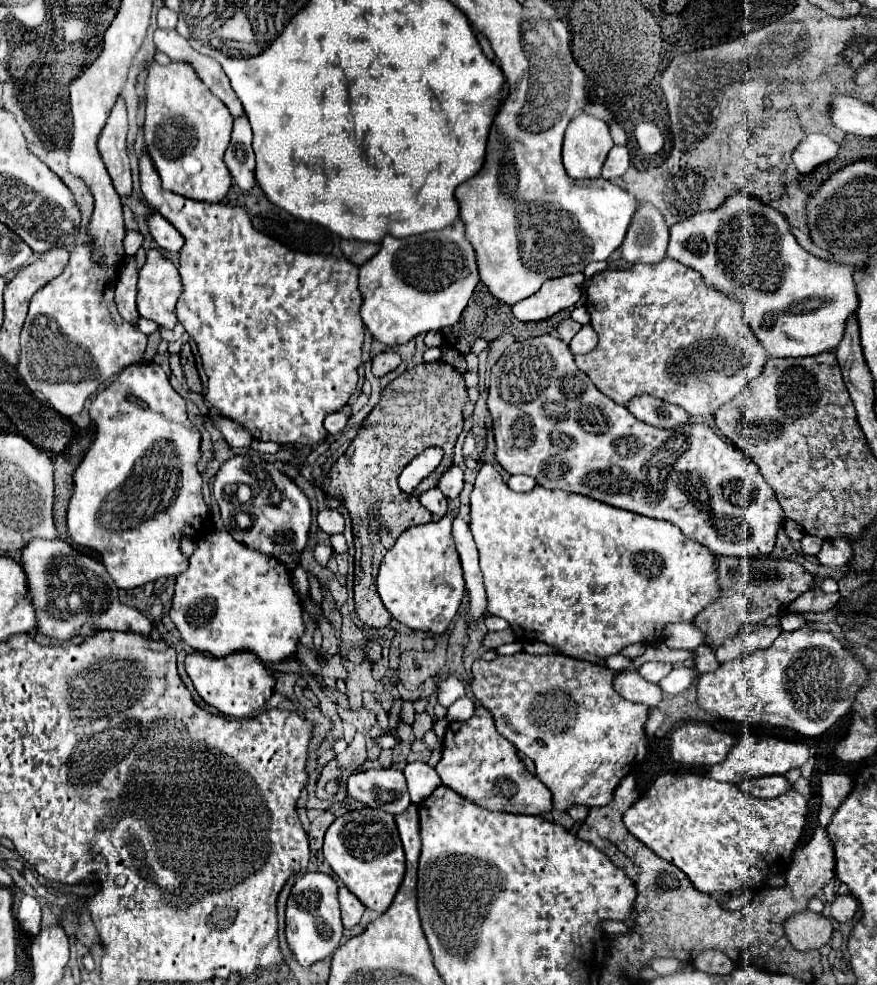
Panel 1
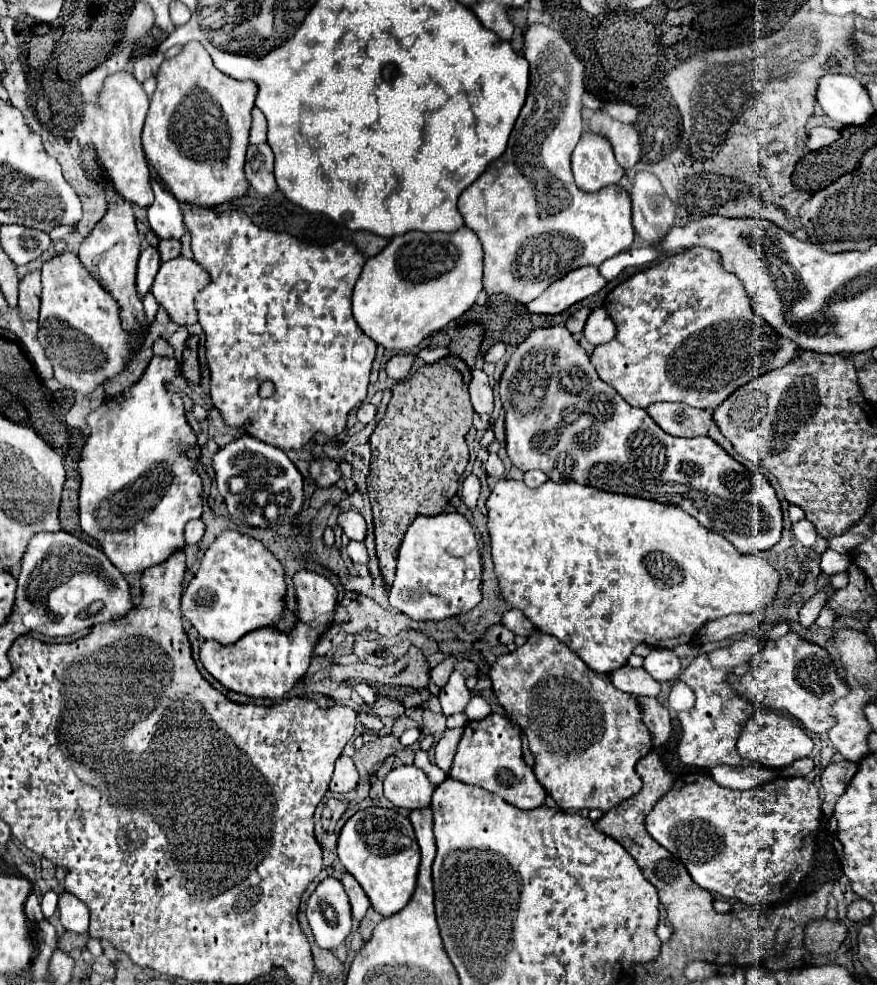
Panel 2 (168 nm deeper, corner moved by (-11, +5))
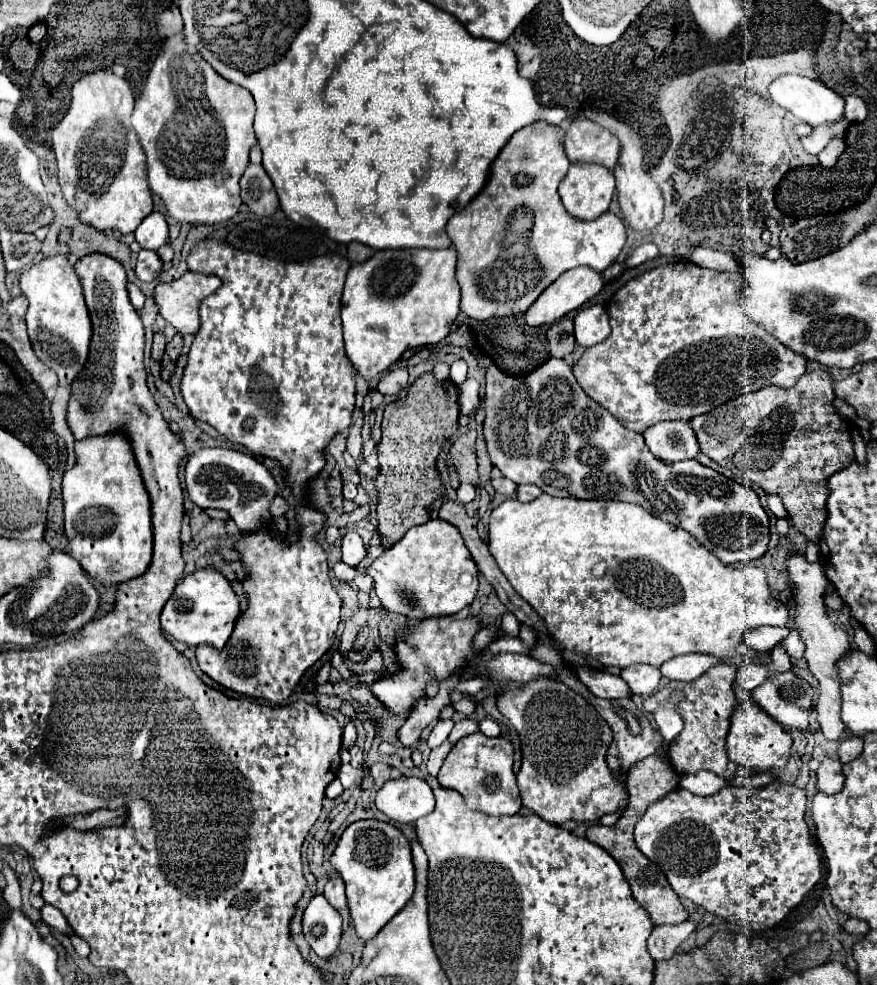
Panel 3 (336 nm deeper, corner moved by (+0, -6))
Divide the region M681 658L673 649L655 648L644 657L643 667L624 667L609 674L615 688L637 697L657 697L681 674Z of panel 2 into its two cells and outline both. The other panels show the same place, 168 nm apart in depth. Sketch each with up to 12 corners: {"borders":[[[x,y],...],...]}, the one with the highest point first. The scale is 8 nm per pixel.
{"borders":[[[655,648],[643,667],[669,685],[683,671],[673,649]],[[627,663],[610,673],[615,688],[637,697],[657,697],[665,685],[644,667]]]}

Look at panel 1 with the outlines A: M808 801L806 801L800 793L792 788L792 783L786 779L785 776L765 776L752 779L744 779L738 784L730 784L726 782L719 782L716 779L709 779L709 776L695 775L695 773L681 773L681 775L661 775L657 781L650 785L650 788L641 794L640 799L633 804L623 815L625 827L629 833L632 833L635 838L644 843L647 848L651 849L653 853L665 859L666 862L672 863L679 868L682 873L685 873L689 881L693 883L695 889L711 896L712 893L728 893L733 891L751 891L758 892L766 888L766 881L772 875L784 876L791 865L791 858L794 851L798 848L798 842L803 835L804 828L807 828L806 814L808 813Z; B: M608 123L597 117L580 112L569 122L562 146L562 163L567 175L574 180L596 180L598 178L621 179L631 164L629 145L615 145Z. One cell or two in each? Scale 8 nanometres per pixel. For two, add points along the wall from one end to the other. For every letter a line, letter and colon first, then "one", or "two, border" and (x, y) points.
A: two, border (738, 784), (744, 792), (749, 792), (759, 798), (772, 798), (791, 788)
B: two, border (614, 144), (606, 154), (601, 167), (601, 177)

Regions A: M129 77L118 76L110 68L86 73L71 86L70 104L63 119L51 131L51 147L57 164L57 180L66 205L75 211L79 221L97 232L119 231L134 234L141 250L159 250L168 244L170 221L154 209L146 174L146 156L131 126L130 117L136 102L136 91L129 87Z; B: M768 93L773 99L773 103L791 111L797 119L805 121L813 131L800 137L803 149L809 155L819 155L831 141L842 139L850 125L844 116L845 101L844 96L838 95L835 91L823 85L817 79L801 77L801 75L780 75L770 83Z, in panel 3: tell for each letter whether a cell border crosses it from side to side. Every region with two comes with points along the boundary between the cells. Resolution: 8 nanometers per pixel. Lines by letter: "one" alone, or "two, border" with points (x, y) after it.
A: two, border (154, 210), (136, 227), (134, 233)
B: two, border (843, 116), (835, 121), (820, 124), (813, 128)

